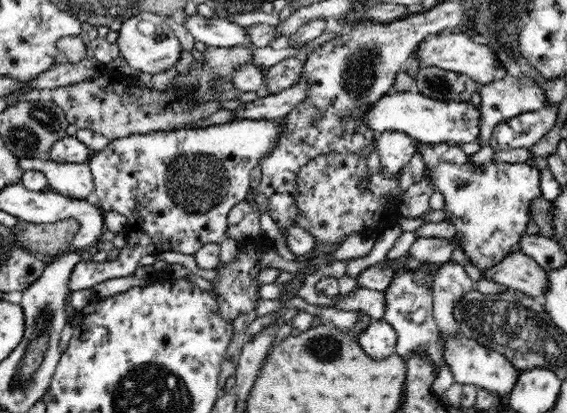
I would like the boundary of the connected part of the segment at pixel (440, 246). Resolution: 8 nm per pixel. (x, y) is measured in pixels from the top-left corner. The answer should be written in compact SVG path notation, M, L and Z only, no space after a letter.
M455 235L453 240L443 238L425 238L417 237L408 251L409 257L415 261L428 261L435 265L447 263L451 259L452 249L460 247L460 237Z

